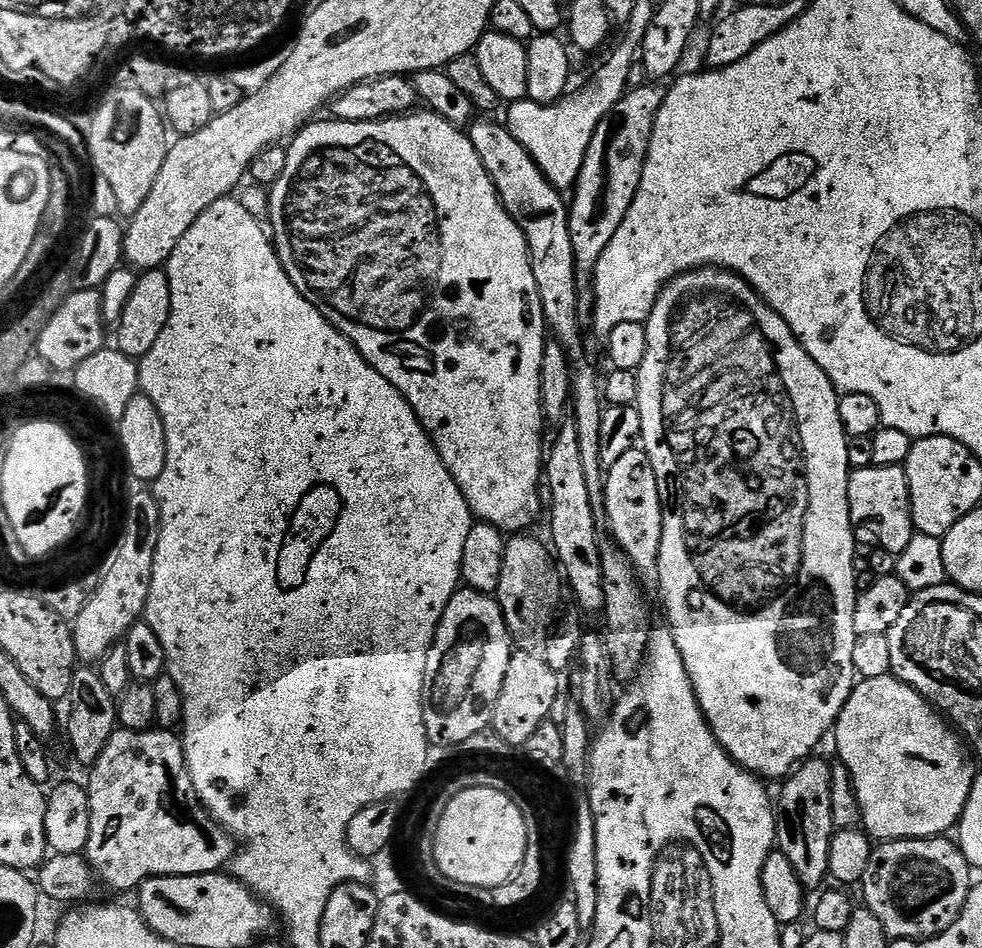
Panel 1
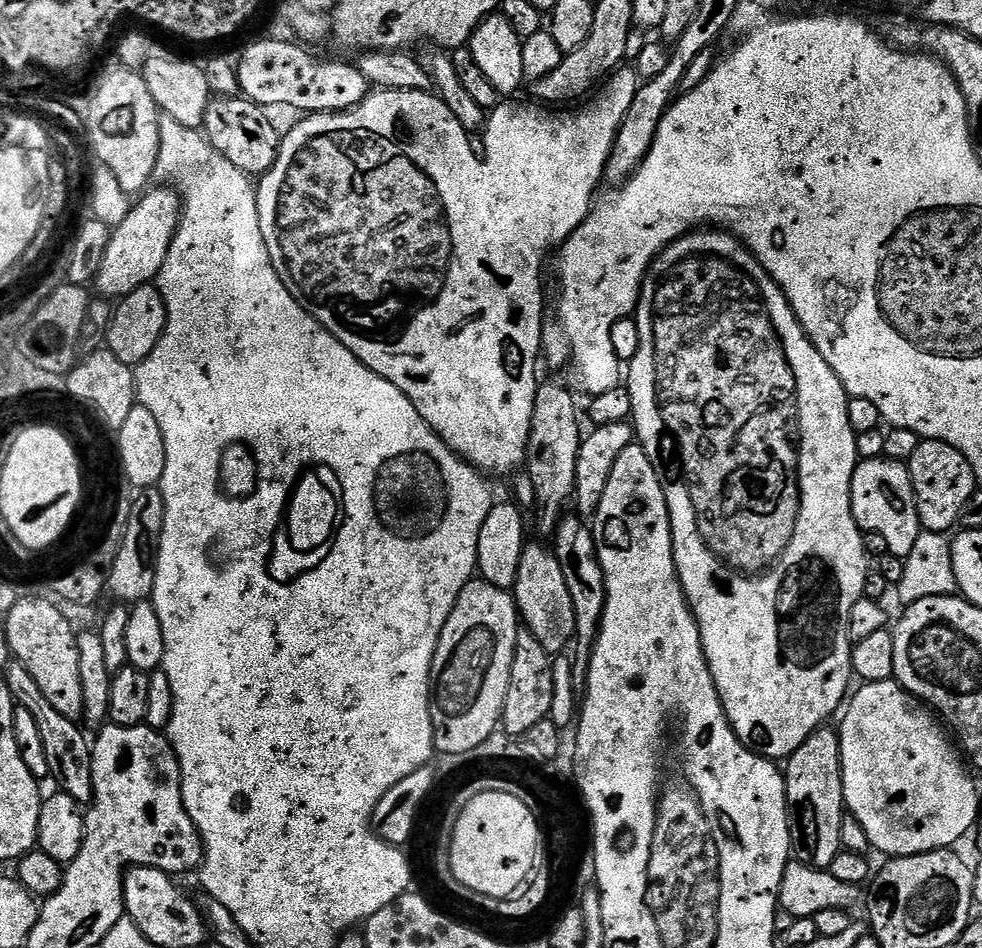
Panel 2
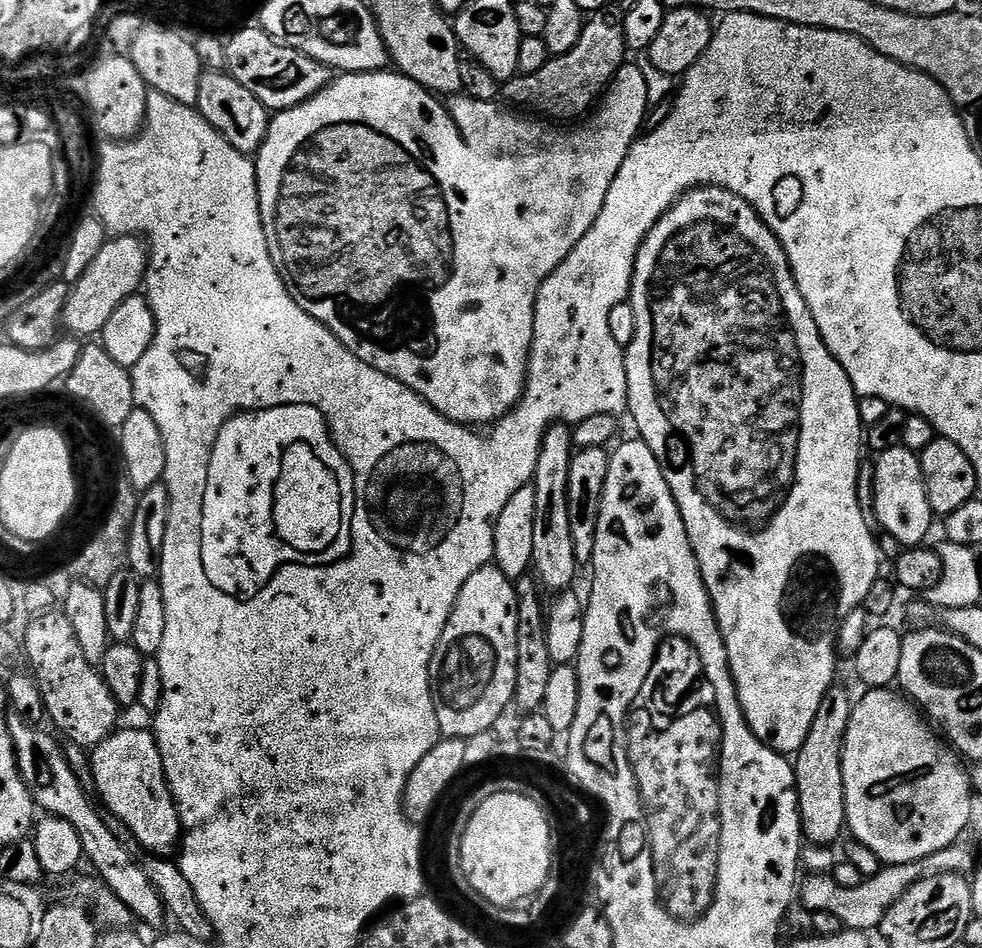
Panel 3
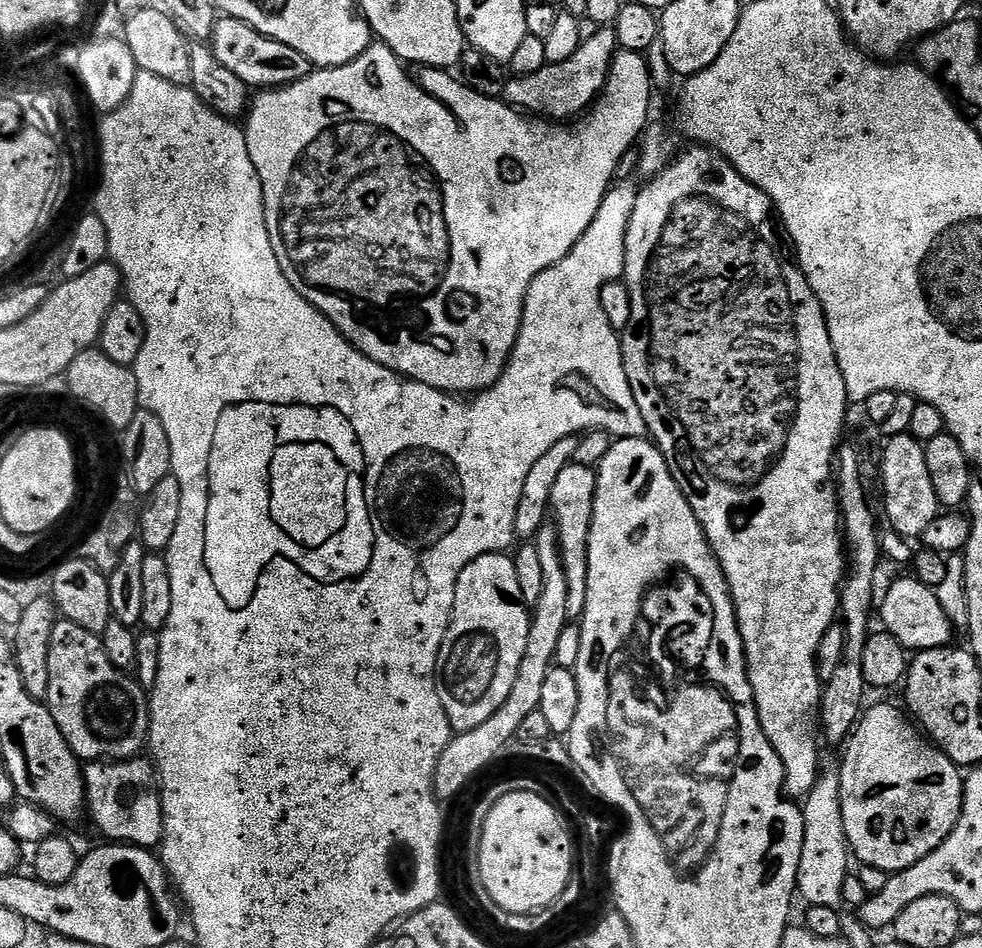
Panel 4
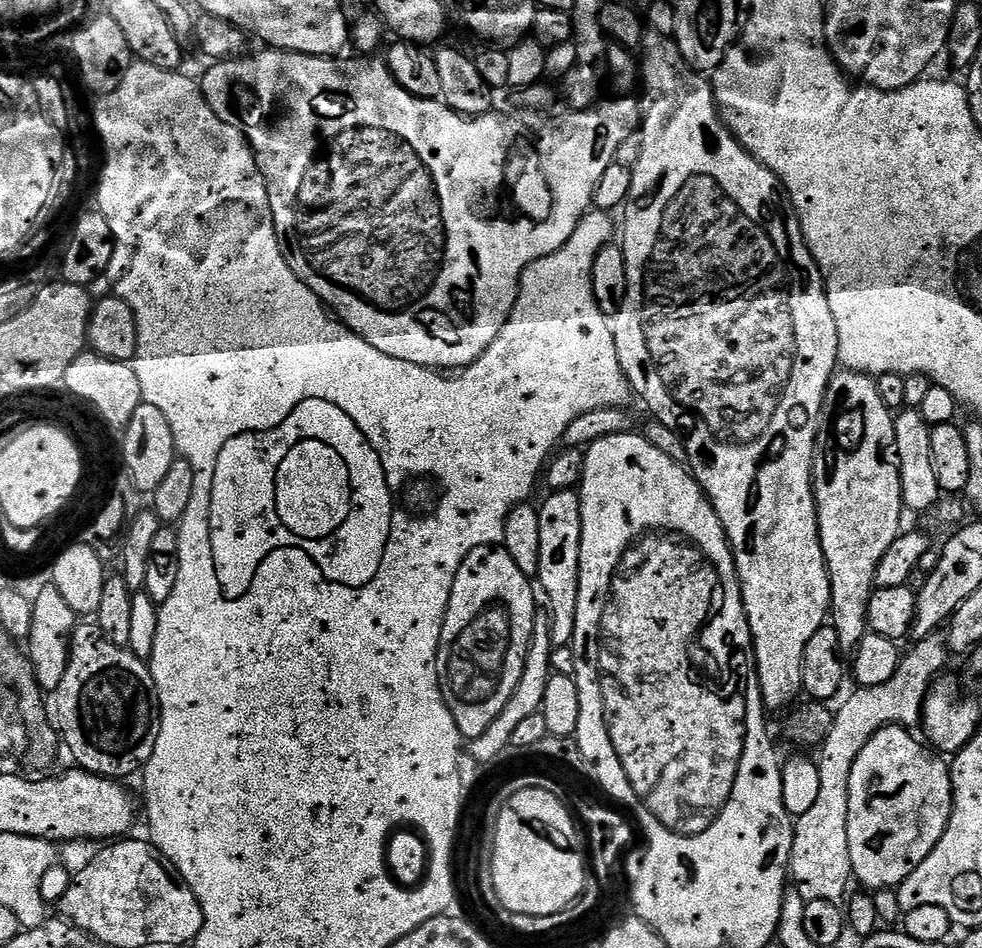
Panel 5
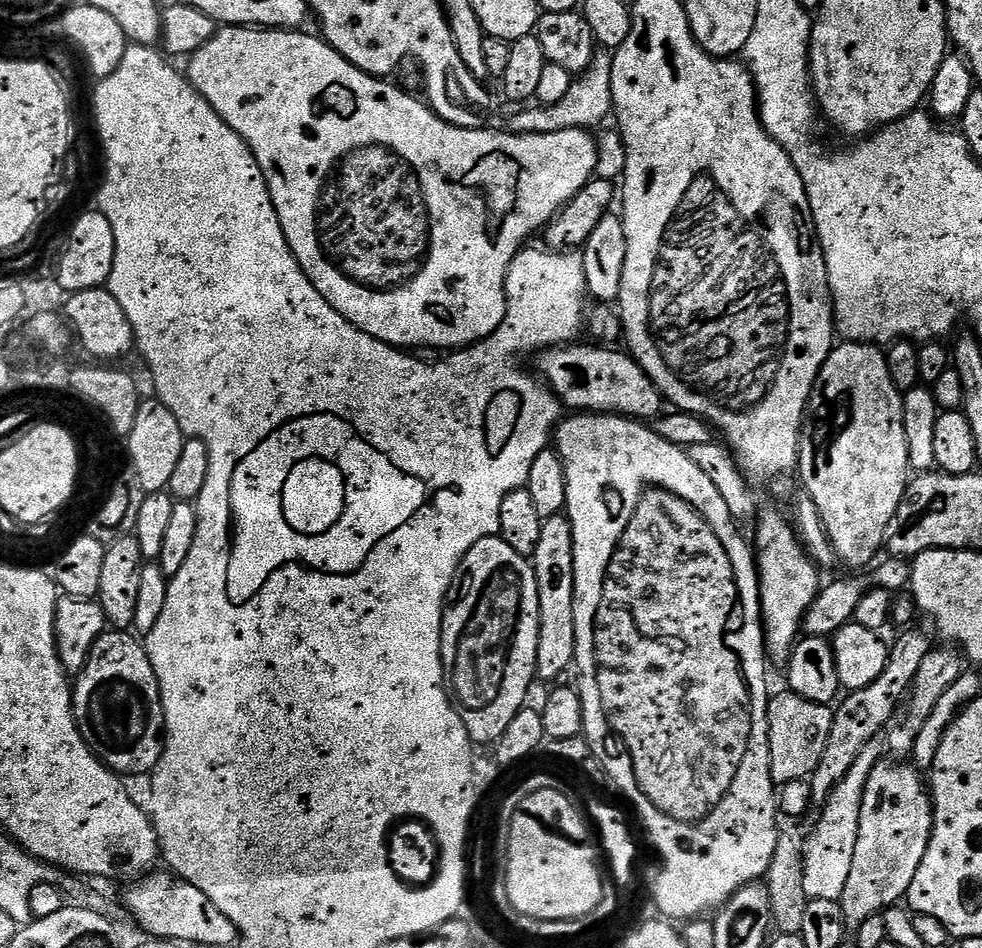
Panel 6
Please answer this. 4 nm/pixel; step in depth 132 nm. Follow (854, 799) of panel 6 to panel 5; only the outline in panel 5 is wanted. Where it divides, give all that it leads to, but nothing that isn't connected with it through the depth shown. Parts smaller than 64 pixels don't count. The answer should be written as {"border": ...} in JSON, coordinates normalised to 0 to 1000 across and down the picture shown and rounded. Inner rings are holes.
{"border":[[[960,670],[944,671],[941,675],[932,676],[926,688],[920,689],[914,707],[906,719],[898,719],[898,724],[873,725],[864,735],[858,735],[859,744],[851,747],[847,765],[841,774],[838,784],[834,786],[833,822],[837,824],[837,830],[833,833],[833,843],[829,851],[822,859],[813,862],[809,869],[811,883],[807,893],[807,910],[804,912],[804,928],[809,934],[809,940],[819,950],[825,949],[849,949],[858,950],[865,944],[864,928],[869,927],[868,910],[866,909],[866,888],[864,887],[864,860],[866,859],[866,814],[870,812],[870,804],[874,795],[878,795],[878,787],[886,783],[886,778],[894,770],[905,768],[908,764],[914,764],[919,768],[932,769],[941,758],[941,742],[945,735],[945,729],[953,720],[961,699],[967,696],[965,680]]]}

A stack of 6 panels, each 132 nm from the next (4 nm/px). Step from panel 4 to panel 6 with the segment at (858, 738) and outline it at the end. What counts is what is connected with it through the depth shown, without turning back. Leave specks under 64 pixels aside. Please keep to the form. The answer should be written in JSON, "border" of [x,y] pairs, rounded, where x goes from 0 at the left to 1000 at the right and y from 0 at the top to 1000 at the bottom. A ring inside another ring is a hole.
{"border":[[[904,800],[897,801],[886,816],[886,825],[883,826],[878,844],[878,863],[875,867],[874,892],[870,892],[870,910],[866,914],[862,939],[857,939],[854,947],[865,980],[870,981],[878,977],[882,968],[895,966],[900,959],[915,955],[925,944],[925,936],[927,930],[931,930],[931,922],[935,922],[935,914],[939,914],[943,892],[949,883],[951,845],[946,828],[942,824],[940,827],[937,821],[938,815],[928,805],[909,804]]]}

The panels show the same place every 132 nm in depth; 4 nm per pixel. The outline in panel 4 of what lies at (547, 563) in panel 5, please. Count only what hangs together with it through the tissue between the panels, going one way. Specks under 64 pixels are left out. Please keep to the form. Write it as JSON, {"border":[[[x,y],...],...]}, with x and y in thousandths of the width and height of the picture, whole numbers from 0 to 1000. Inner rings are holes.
{"border":[[[589,488],[575,492],[572,500],[564,508],[564,517],[560,517],[560,537],[566,554],[570,583],[572,584],[572,601],[576,601],[576,643],[579,655],[590,655],[595,649],[597,639],[597,614],[599,613],[599,577],[601,576],[601,555],[605,542],[605,525],[607,524],[607,494],[598,494]]]}

